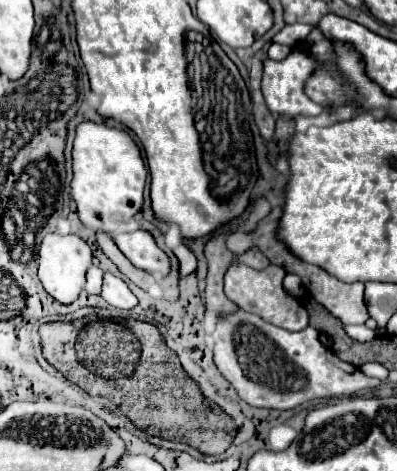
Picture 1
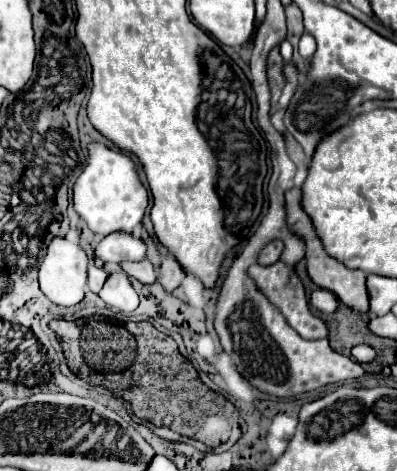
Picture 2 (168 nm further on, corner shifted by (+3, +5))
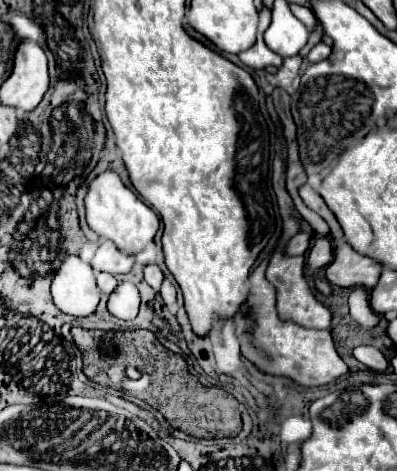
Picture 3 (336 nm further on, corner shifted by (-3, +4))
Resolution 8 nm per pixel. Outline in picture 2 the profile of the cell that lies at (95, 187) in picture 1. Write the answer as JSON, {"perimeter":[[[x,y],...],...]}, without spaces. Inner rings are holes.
{"perimeter":[[[88,145],[88,151],[88,163],[74,183],[74,211],[94,233],[132,233],[148,205],[148,191],[136,175],[134,161],[126,153],[110,151],[104,145]]]}

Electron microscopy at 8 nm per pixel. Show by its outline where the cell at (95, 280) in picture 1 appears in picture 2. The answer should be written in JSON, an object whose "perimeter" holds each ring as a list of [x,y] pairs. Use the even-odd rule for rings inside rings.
{"perimeter":[[[92,265],[92,267],[88,269],[88,287],[90,291],[98,293],[98,291],[102,289],[102,285],[104,285],[107,277],[108,274],[106,271],[102,271],[102,269],[98,269],[98,267]]]}

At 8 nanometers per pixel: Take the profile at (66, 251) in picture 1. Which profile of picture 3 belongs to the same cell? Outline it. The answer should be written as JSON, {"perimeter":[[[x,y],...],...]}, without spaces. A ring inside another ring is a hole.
{"perimeter":[[[66,256],[52,280],[54,304],[70,316],[88,316],[96,310],[100,290],[92,266],[78,256]]]}

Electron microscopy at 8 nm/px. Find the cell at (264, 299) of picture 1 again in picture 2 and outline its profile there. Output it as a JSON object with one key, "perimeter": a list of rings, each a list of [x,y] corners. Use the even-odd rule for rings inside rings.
{"perimeter":[[[278,261],[278,263],[274,263],[274,265],[270,265],[270,267],[252,265],[252,267],[248,269],[248,273],[250,273],[250,277],[256,281],[256,285],[268,295],[268,299],[274,301],[274,305],[282,311],[282,315],[286,317],[286,321],[288,321],[304,339],[318,339],[318,337],[326,337],[326,335],[328,335],[326,323],[310,313],[304,285],[302,285],[300,277],[296,275],[294,267],[286,265],[284,261]]]}

